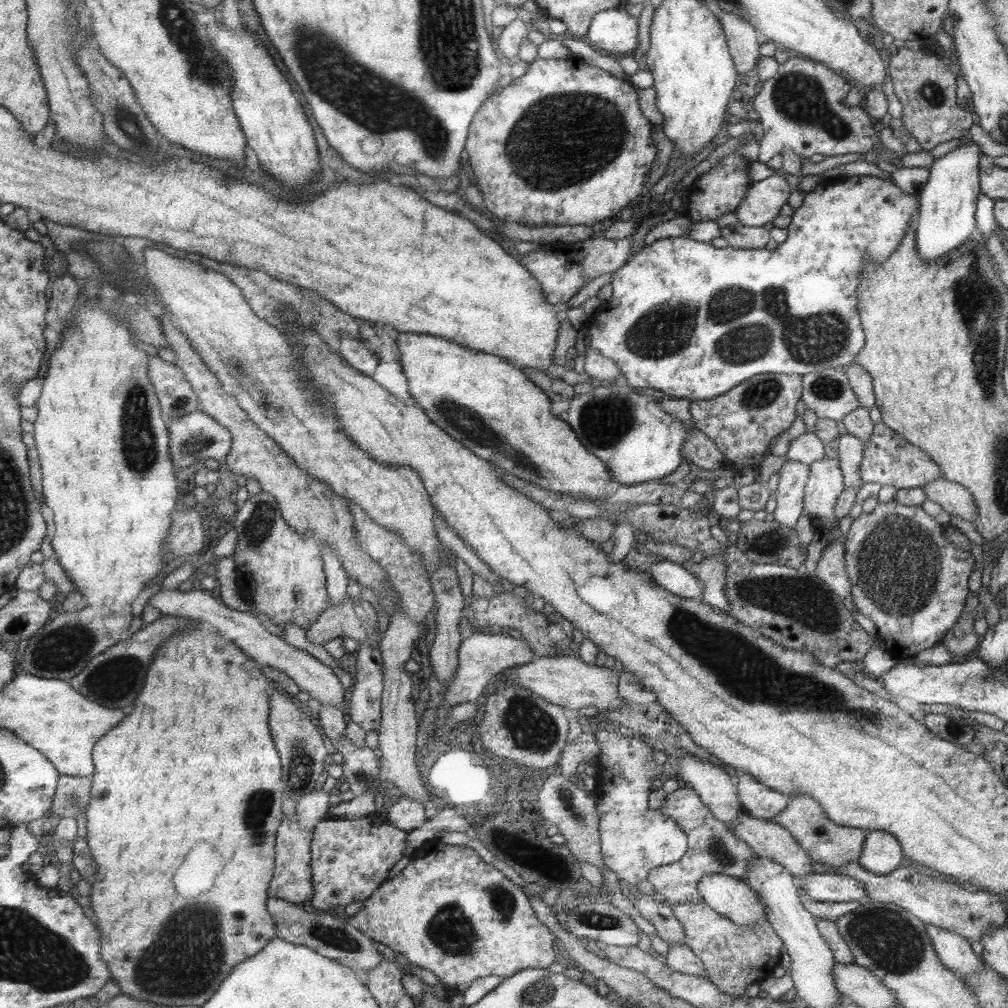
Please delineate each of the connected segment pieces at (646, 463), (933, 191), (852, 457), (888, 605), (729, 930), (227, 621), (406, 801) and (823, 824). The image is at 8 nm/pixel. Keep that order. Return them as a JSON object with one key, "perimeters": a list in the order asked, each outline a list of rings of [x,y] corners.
{"perimeters":[[[[602,383],[586,394],[573,395],[567,411],[558,417],[572,427],[590,452],[607,463],[612,480],[620,485],[659,481],[671,475],[684,460],[681,448],[687,440],[687,426],[665,411],[655,398],[638,395],[632,387]]],[[[967,132],[958,139],[963,141],[959,147],[933,160],[928,168],[928,179],[917,196],[919,210],[913,226],[917,251],[925,263],[933,263],[963,246],[976,229],[976,203],[980,196],[977,161],[981,152]]],[[[844,432],[838,436],[838,444],[835,449],[834,456],[844,474],[845,486],[857,491],[862,485],[858,464],[864,456],[864,443],[852,434]]],[[[894,500],[885,504],[877,503],[877,506],[870,513],[861,513],[853,520],[844,538],[844,550],[846,551],[844,554],[845,570],[851,579],[851,595],[852,602],[855,603],[855,609],[859,614],[863,614],[863,616],[873,621],[876,634],[880,638],[880,645],[885,648],[885,651],[893,659],[908,659],[915,656],[920,650],[931,648],[931,646],[941,642],[944,634],[959,618],[959,614],[963,610],[963,604],[966,603],[967,594],[970,594],[969,590],[967,590],[967,576],[973,570],[973,558],[971,558],[970,552],[959,552],[959,547],[953,546],[952,542],[949,542],[947,537],[945,537],[941,525],[929,517],[921,509],[921,506],[905,506],[897,504]]],[[[702,900],[678,904],[672,907],[672,913],[681,923],[684,944],[699,958],[708,980],[719,992],[733,998],[743,996],[743,988],[771,976],[773,968],[779,964],[781,939],[766,920],[756,922],[751,928],[737,926],[732,919],[717,914]]],[[[194,589],[193,591],[160,590],[148,600],[147,605],[157,608],[162,615],[186,617],[195,622],[201,620],[203,624],[211,626],[215,632],[225,635],[225,638],[235,642],[245,654],[254,658],[259,665],[275,668],[275,670],[279,670],[283,675],[289,677],[299,687],[300,692],[307,693],[321,707],[335,705],[335,707],[340,708],[343,706],[344,689],[331,668],[323,665],[314,656],[307,654],[307,651],[293,648],[283,639],[269,633],[261,625],[259,619],[251,613],[233,610],[212,598],[203,589]]],[[[398,794],[393,802],[389,803],[384,819],[390,826],[406,833],[419,828],[426,820],[423,805],[401,794]]],[[[807,794],[791,796],[788,806],[774,817],[772,822],[785,827],[785,830],[788,830],[789,834],[792,834],[792,837],[804,847],[805,852],[814,862],[827,866],[843,866],[848,862],[857,861],[867,836],[867,832],[861,829],[837,826],[825,816],[823,808],[816,799],[809,798]]]]}

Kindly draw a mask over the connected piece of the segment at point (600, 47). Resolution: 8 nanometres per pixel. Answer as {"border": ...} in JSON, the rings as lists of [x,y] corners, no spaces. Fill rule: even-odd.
{"border":[[[623,8],[603,10],[592,16],[588,37],[590,45],[605,55],[627,55],[637,46],[637,18],[631,17]]]}

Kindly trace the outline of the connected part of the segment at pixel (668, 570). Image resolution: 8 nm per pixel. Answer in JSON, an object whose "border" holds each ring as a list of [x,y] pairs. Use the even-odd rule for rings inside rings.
{"border":[[[659,561],[652,564],[648,569],[653,580],[662,589],[668,590],[679,598],[693,599],[700,598],[703,592],[702,582],[682,565]]]}

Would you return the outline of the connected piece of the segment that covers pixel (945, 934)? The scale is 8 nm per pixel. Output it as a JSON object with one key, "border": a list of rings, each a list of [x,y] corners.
{"border":[[[925,925],[932,945],[935,947],[939,961],[958,978],[964,975],[975,974],[985,967],[969,947],[970,941],[956,932],[945,930],[944,927]]]}

